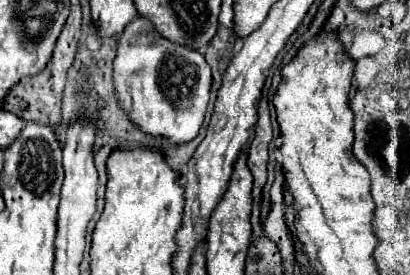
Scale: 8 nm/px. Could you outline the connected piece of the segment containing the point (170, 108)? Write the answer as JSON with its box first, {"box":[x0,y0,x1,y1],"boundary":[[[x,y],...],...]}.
{"box":[114,18,212,144],"boundary":[[[136,18],[132,20],[124,32],[118,38],[118,54],[114,60],[114,84],[116,84],[116,94],[130,116],[134,124],[138,124],[144,132],[152,136],[166,136],[170,142],[184,144],[196,138],[206,106],[208,106],[208,94],[210,94],[210,84],[212,84],[212,74],[210,66],[200,54],[200,50],[188,50],[184,46],[174,46],[174,42],[168,42],[168,38],[160,38],[160,32],[154,30],[154,26],[146,18]]]}

